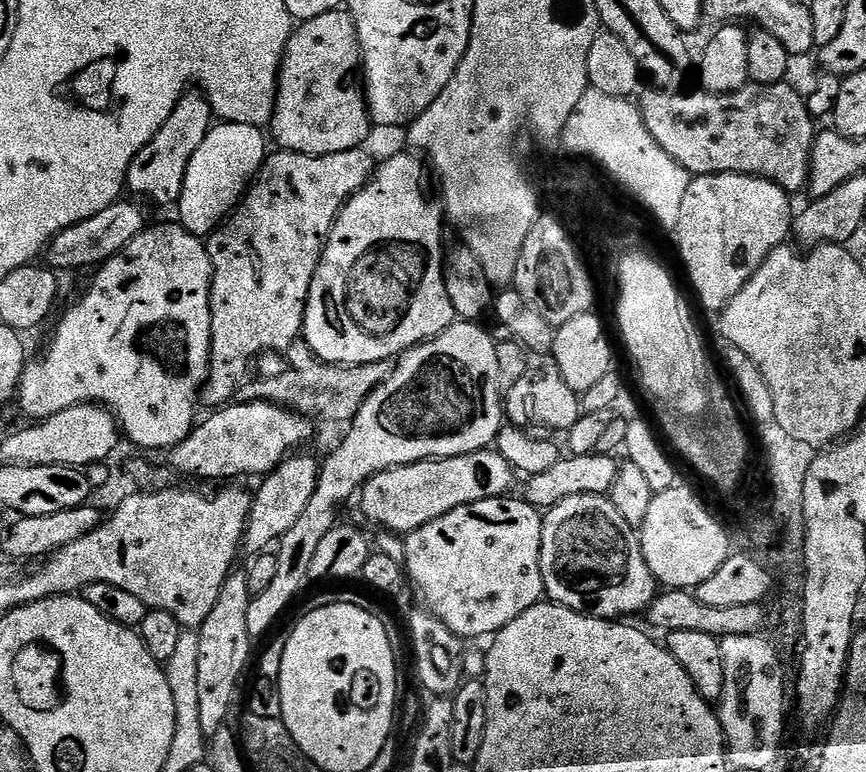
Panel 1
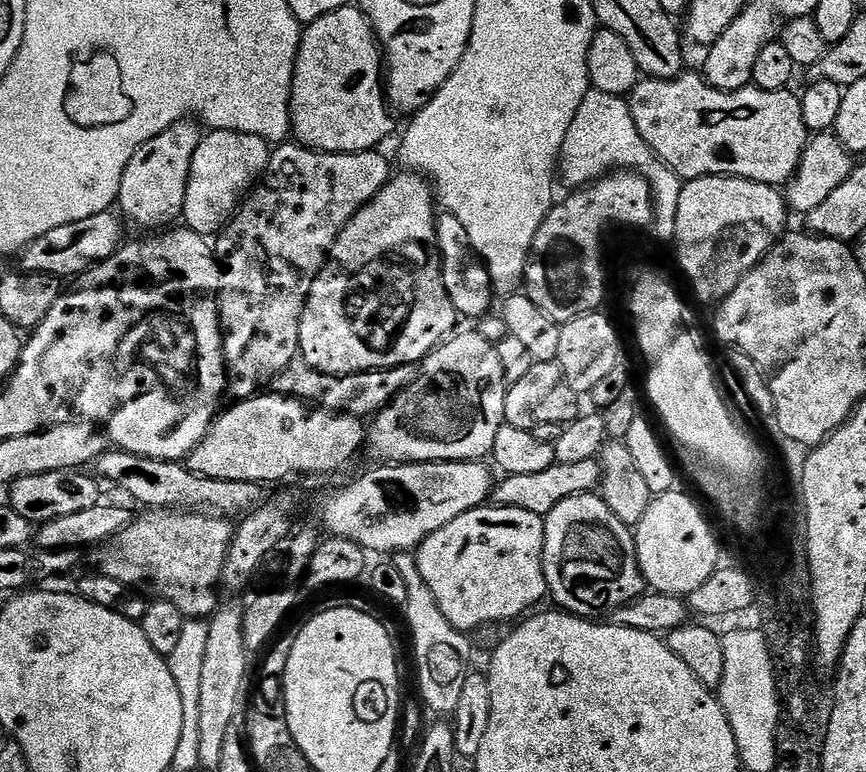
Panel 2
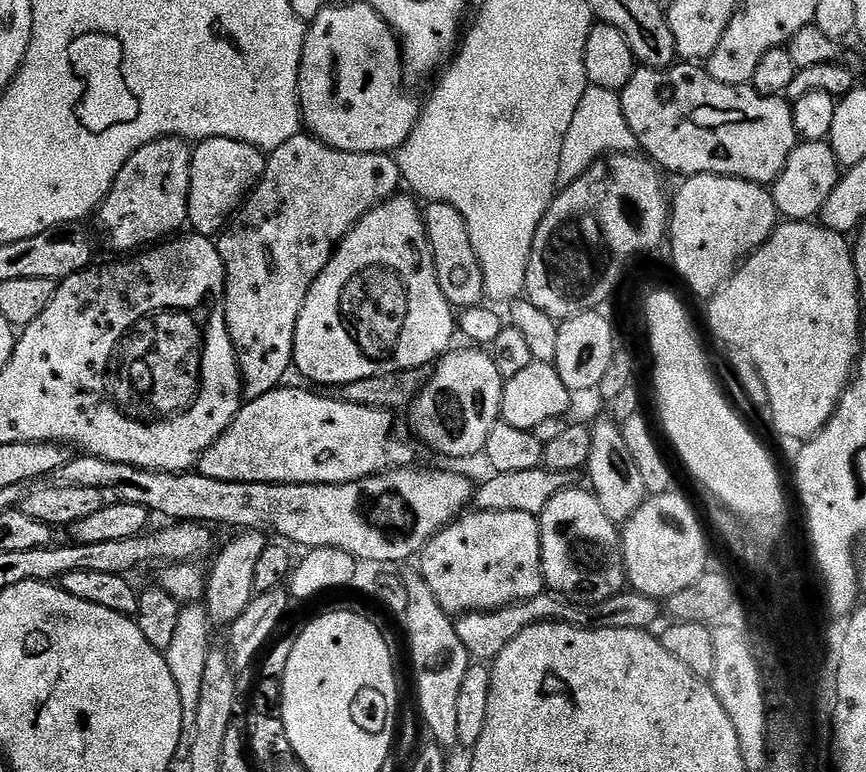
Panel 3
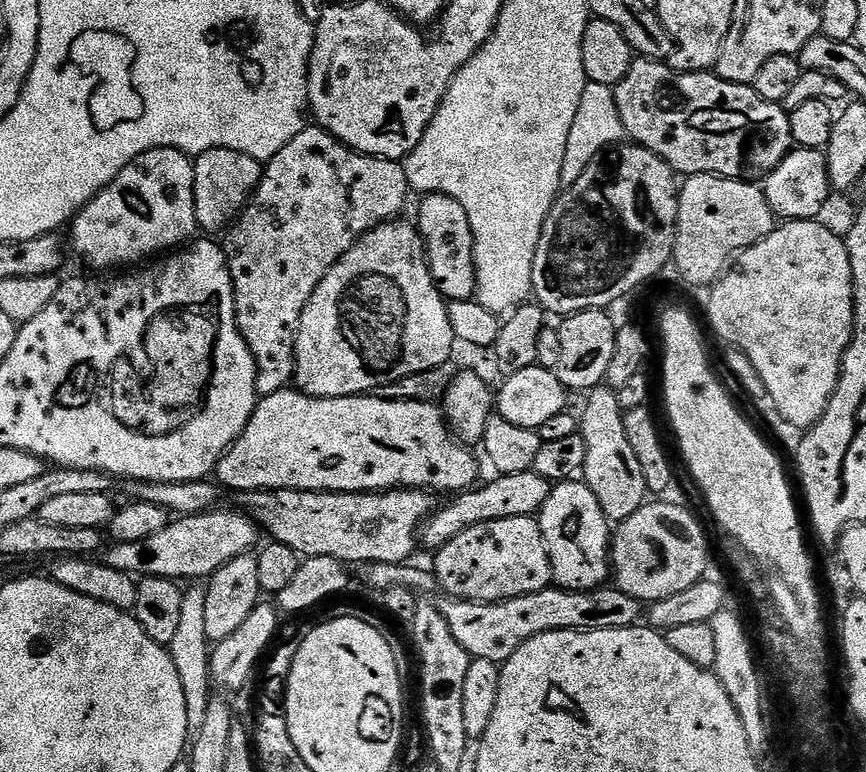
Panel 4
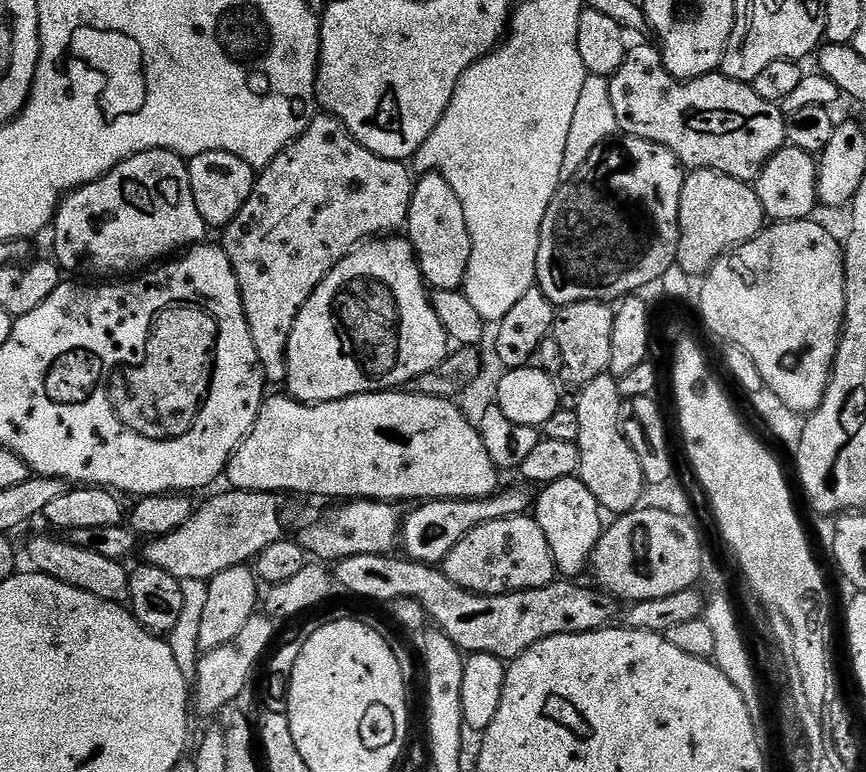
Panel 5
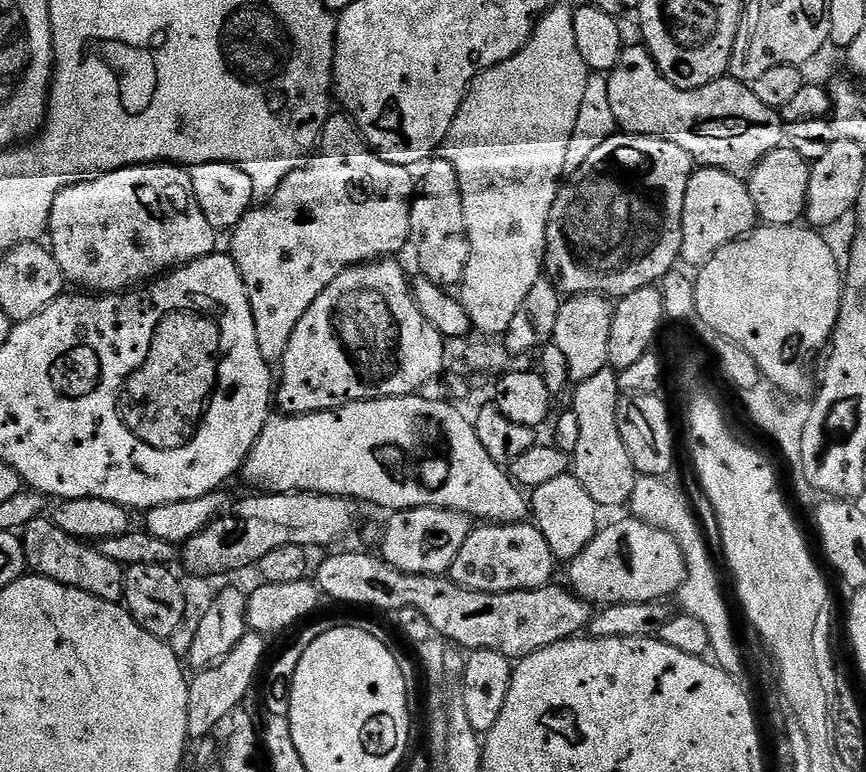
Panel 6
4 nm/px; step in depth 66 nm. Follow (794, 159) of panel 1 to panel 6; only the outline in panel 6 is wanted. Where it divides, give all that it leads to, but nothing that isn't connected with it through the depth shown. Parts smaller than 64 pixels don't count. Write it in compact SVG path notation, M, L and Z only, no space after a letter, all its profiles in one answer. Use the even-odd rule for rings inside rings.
M643 46L625 47L618 62L607 73L610 90L610 107L614 109L614 122L621 133L630 136L653 136L666 142L674 142L674 146L682 146L686 154L702 168L717 168L731 176L747 177L775 148L784 144L784 121L777 109L766 106L754 94L745 81L725 78L715 80L706 86L698 86L694 90L686 90L674 86L661 72L647 48Z

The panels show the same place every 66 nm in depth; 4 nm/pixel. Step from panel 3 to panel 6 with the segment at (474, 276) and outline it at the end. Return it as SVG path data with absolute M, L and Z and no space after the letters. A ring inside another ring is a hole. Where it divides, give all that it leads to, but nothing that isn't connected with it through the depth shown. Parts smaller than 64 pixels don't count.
M433 158L423 165L424 177L419 177L418 187L412 197L410 210L410 252L416 255L419 275L425 276L440 288L452 290L463 281L466 266L470 262L470 238L466 230L466 214L462 210L462 186L458 186L458 174L454 166L443 158Z

